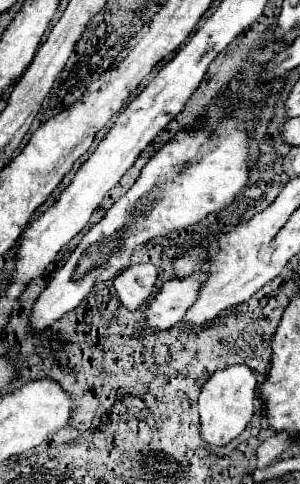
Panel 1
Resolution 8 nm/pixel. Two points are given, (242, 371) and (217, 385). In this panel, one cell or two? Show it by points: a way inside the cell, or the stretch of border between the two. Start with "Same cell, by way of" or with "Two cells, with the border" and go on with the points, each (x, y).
Same cell, by way of (229, 376)

